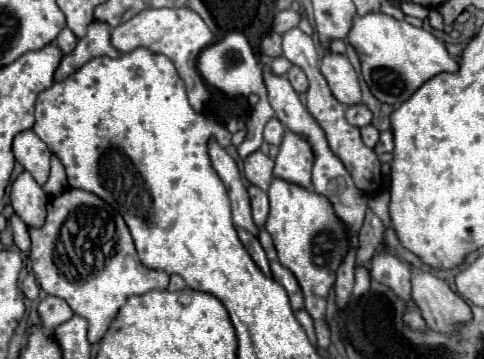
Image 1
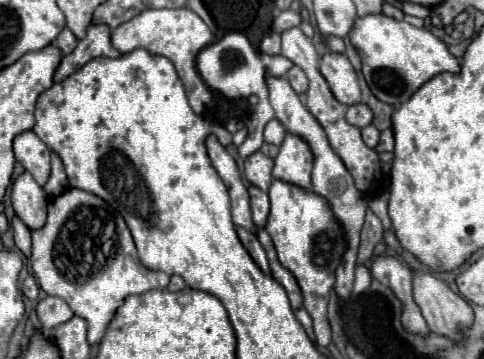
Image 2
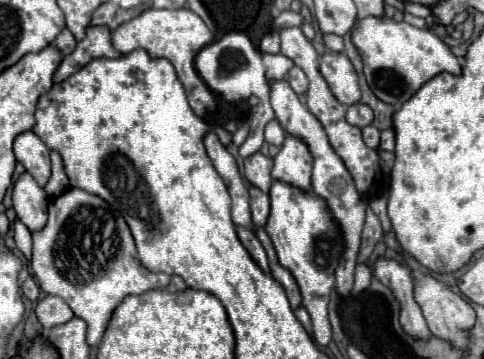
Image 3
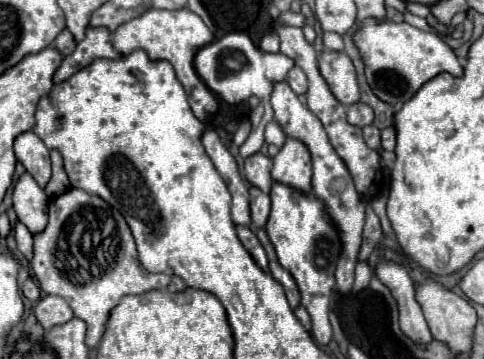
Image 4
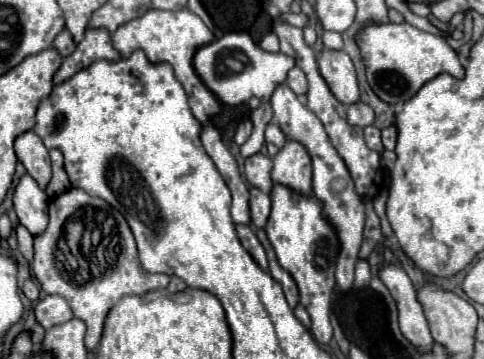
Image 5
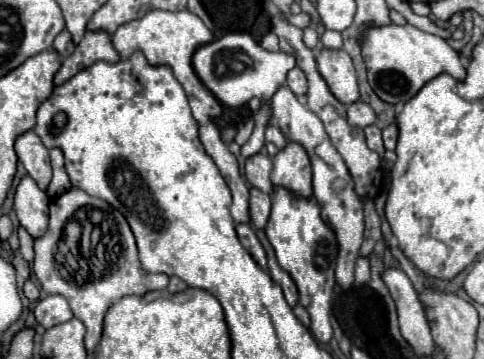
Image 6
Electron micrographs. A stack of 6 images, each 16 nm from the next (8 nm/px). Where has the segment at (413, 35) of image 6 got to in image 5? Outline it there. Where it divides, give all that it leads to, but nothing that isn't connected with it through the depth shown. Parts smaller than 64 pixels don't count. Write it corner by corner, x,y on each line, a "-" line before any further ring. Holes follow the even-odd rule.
364,24
358,34
360,52
366,64
366,78
376,96
388,104
400,106
408,102
428,80
446,72
464,78
464,66
458,54
442,36
422,32
410,24

